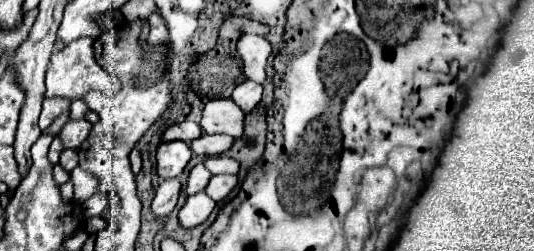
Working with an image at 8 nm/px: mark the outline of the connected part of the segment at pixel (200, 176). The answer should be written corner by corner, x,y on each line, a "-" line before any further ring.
203,164
193,166
193,168
191,168
191,172
189,172
189,178
187,178
187,186
185,186
187,196
193,196
193,194
197,194
197,192
205,190
205,186
207,186
209,178
211,178
211,172
209,172

